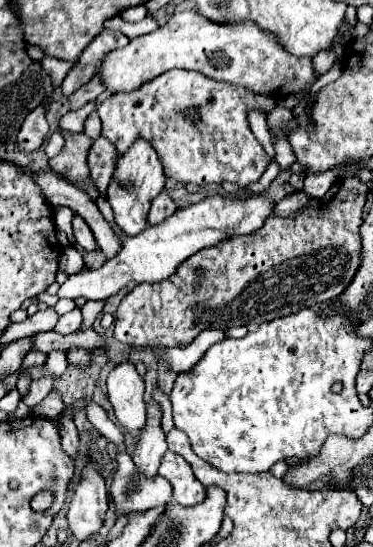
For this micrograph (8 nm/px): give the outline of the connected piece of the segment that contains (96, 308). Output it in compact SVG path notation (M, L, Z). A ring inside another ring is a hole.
M105 300L88 301L82 308L81 313L83 321L81 328L92 327L97 316L102 312L105 305Z

